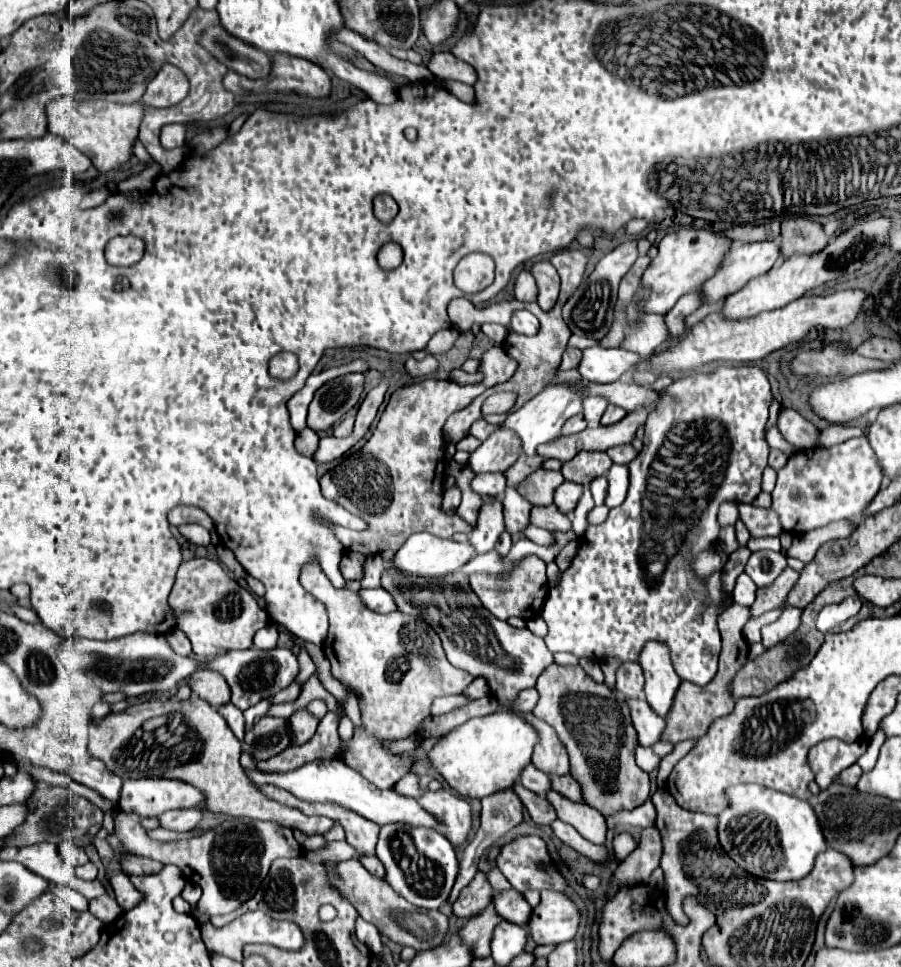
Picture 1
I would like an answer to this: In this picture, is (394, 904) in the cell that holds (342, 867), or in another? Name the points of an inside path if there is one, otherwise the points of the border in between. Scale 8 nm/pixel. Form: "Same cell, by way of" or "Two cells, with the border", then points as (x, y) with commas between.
Same cell, by way of (383, 905)

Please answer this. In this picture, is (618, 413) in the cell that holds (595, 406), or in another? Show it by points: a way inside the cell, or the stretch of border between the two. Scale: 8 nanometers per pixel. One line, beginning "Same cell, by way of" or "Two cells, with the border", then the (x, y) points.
Two cells, with the border (600, 425), (601, 418), (603, 417), (603, 414), (605, 413), (605, 410), (607, 409), (607, 406), (610, 403)

